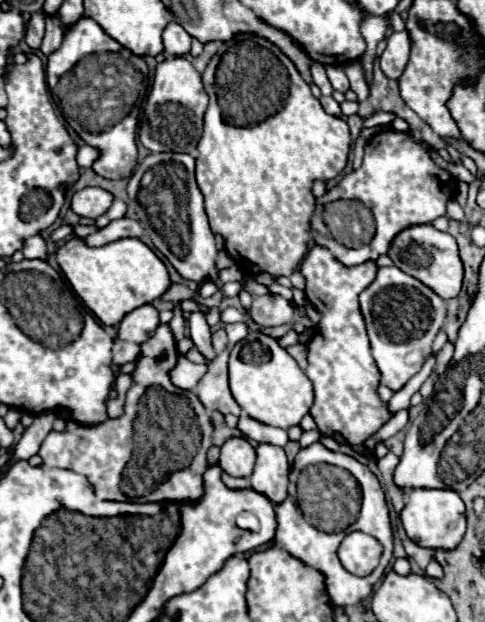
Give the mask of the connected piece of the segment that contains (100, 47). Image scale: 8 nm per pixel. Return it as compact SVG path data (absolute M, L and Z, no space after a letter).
M81 17L73 23L65 31L61 47L49 55L47 83L53 99L63 111L67 123L89 145L101 151L101 157L93 163L95 173L101 177L123 179L129 177L137 165L135 131L141 103L147 95L147 73L149 68L143 57L135 57L121 47L89 17Z

